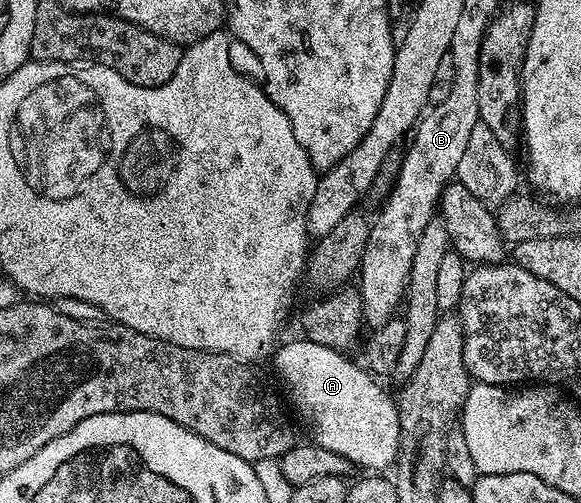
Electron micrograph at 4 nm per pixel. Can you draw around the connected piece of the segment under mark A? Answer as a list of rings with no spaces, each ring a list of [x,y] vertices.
[[[312,337],[300,338],[282,342],[271,360],[278,377],[289,386],[289,395],[313,434],[312,442],[345,457],[357,469],[381,473],[384,467],[392,468],[401,445],[394,396],[389,396],[360,362],[352,363],[348,354],[327,349]]]

